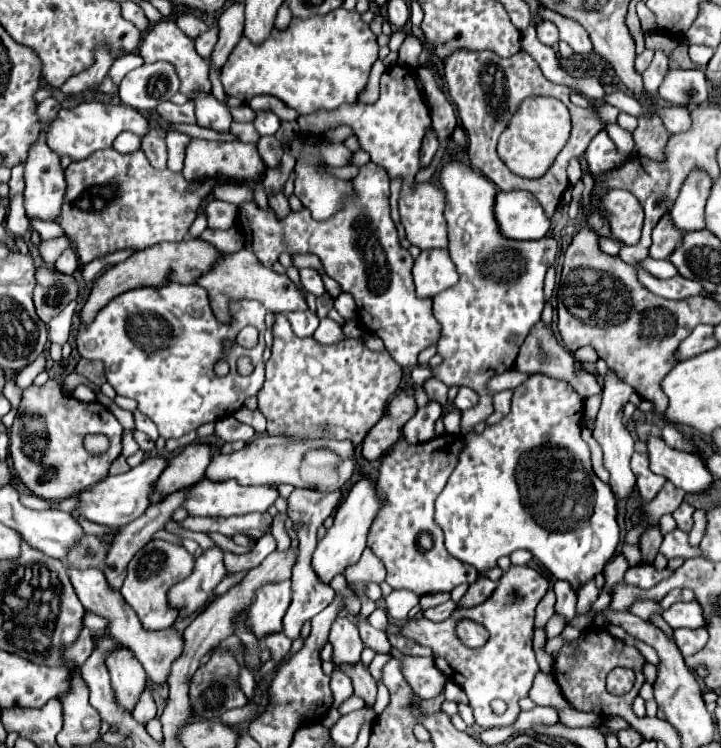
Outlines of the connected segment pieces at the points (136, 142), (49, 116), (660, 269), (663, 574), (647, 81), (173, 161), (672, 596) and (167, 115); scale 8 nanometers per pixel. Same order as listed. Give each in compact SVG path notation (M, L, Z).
M122 133L114 141L114 149L118 153L134 153L140 149L140 137L134 137L134 133Z
M44 99L44 101L38 105L38 115L40 115L44 121L52 121L58 111L60 111L60 103L58 103L56 99Z
M650 259L644 263L646 271L650 271L656 279L670 279L670 277L676 277L678 271L674 269L674 265L670 261L658 261L658 259Z
M636 565L626 571L624 583L636 585L640 589L652 589L656 583L660 583L662 579L666 579L670 575L672 575L672 571L668 571L668 569L656 571L652 565Z
M656 49L650 67L642 73L642 81L644 81L644 87L646 87L648 95L652 95L652 93L658 91L664 75L666 75L666 71L668 71L668 57L664 55L662 49Z
M172 133L172 137L166 137L166 145L168 145L168 169L170 171L180 171L182 169L184 149L186 149L188 141L190 141L190 137L184 135L184 133Z
M674 589L660 601L660 607L668 609L672 603L678 603L678 601L694 601L694 593L690 589Z
M188 101L184 105L174 105L174 103L162 103L156 109L156 115L164 123L196 123L194 117L194 105Z

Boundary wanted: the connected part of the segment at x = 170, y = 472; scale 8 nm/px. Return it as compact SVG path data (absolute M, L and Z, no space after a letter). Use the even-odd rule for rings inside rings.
M192 443L184 447L182 453L170 459L170 465L160 475L156 483L156 493L152 495L152 503L156 503L166 493L174 493L204 479L210 461L212 461L212 445Z

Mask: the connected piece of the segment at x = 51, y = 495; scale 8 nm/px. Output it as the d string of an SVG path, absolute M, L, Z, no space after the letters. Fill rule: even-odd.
M48 379L44 385L30 385L22 393L22 403L18 407L18 415L14 419L14 427L10 429L10 457L14 463L14 469L20 477L20 481L40 499L48 501L62 501L68 497L76 497L82 491L90 489L98 481L102 481L108 475L108 469L112 461L120 455L122 451L122 425L116 421L116 417L98 401L92 403L82 403L62 391L62 385L54 379ZM86 433L104 433L110 439L110 449L102 455L90 455L82 439Z

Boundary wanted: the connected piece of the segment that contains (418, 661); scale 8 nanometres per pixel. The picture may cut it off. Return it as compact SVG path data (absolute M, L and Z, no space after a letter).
M402 657L402 671L406 675L406 681L418 693L422 699L436 697L446 683L446 677L436 669L432 657Z

